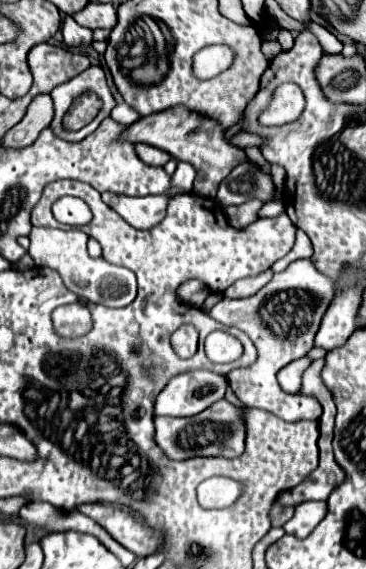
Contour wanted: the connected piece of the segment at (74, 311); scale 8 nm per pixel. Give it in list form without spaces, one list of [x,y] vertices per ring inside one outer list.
[[[85,303],[61,305],[53,311],[51,319],[53,319],[53,327],[55,327],[57,335],[69,337],[69,339],[85,335],[87,331],[91,331],[91,325],[93,325]]]

